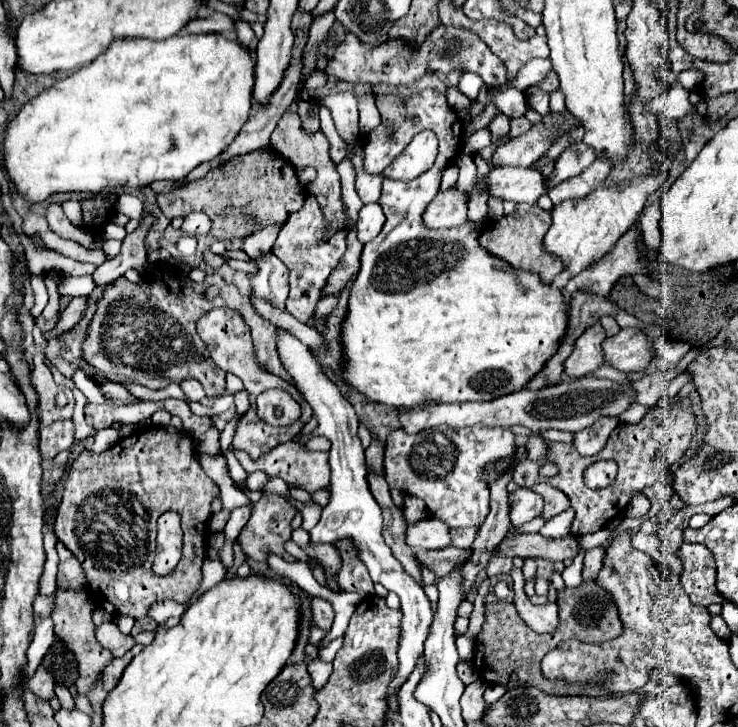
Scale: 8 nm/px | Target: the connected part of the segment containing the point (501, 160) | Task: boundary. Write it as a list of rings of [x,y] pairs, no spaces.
[[[570,112],[544,116],[544,120],[536,126],[532,126],[530,132],[518,136],[518,138],[512,138],[508,144],[500,146],[492,156],[492,164],[528,168],[550,148],[554,128],[558,132],[570,132],[574,124],[578,124],[578,120],[574,120],[570,116]]]

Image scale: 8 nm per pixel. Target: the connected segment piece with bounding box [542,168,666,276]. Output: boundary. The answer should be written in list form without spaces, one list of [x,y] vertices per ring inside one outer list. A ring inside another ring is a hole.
[[[656,168],[650,176],[638,176],[628,186],[604,188],[604,184],[600,184],[584,200],[562,202],[552,212],[552,226],[542,242],[544,250],[550,256],[558,256],[560,262],[564,264],[564,270],[568,270],[570,276],[584,272],[588,266],[596,264],[598,260],[612,252],[620,236],[640,218],[648,194],[658,190],[664,180],[666,180],[664,172]]]

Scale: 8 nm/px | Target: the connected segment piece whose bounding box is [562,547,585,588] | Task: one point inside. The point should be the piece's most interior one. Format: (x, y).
(572, 576)

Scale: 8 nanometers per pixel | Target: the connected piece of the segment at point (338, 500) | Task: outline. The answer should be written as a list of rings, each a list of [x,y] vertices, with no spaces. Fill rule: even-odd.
[[[278,328],[278,352],[282,364],[286,364],[286,370],[290,372],[292,380],[296,382],[296,388],[302,392],[304,400],[312,406],[314,416],[318,420],[318,428],[314,434],[326,436],[332,442],[330,448],[330,468],[332,468],[332,482],[330,482],[330,502],[322,510],[320,522],[310,530],[310,542],[314,544],[334,544],[338,540],[350,538],[356,556],[366,564],[370,578],[378,584],[382,584],[386,590],[396,592],[402,602],[402,638],[398,648],[398,660],[400,670],[398,676],[390,684],[390,692],[394,688],[400,688],[400,684],[406,682],[406,676],[410,676],[418,656],[422,656],[422,644],[426,640],[426,632],[430,630],[430,620],[434,616],[430,602],[422,590],[422,586],[404,572],[402,564],[392,556],[390,548],[386,548],[386,542],[382,538],[382,510],[378,508],[374,496],[370,496],[370,488],[366,484],[366,462],[364,462],[364,448],[360,444],[360,438],[356,434],[358,430],[358,416],[352,408],[352,404],[340,394],[340,390],[326,378],[326,374],[320,370],[314,354],[308,346],[304,346],[296,336],[286,332],[284,328]]]

